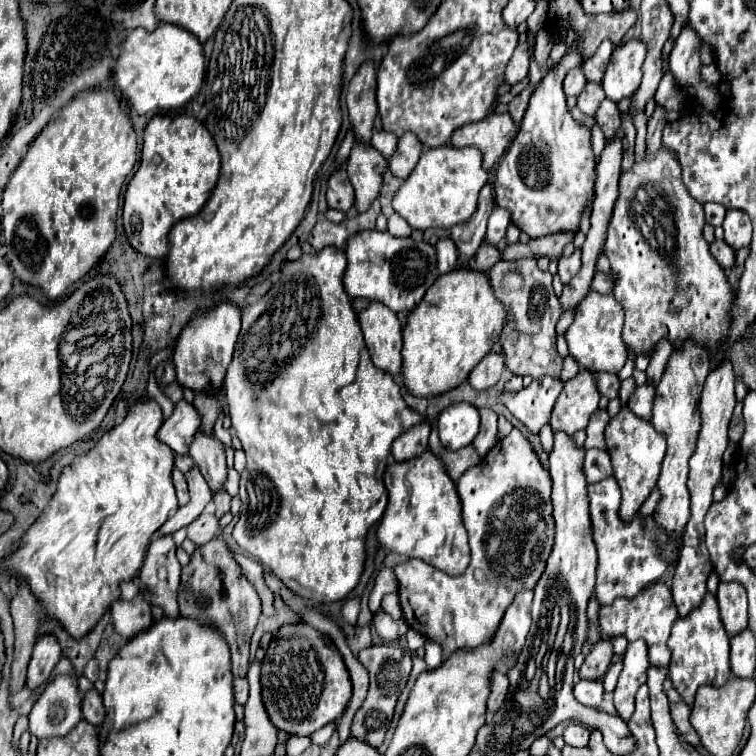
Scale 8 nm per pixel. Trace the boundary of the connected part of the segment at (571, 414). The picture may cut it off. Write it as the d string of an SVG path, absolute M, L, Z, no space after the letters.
M581 370L575 378L565 382L563 392L559 394L553 414L551 428L553 432L565 432L573 436L577 430L583 430L589 424L591 414L597 410L599 392L591 372Z

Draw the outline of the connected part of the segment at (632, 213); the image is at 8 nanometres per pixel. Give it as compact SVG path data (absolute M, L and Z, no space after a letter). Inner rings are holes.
M661 148L657 154L649 156L645 154L645 158L641 162L635 162L633 168L629 172L621 174L619 180L619 198L615 202L615 210L613 210L613 218L609 222L609 232L607 232L607 242L605 242L605 254L611 262L611 272L615 276L615 288L613 294L617 298L617 302L625 308L625 328L623 328L623 340L627 344L629 350L633 350L635 354L651 354L657 346L657 342L661 338L667 338L673 348L683 346L689 338L693 338L693 342L701 342L707 350L709 350L709 358L713 364L713 346L717 346L715 342L721 342L721 338L725 338L725 326L729 326L729 310L733 308L733 286L727 282L727 276L723 272L723 268L719 266L719 262L713 258L713 254L709 252L709 244L703 238L703 226L705 226L705 214L703 214L703 204L699 204L687 190L685 184L681 182L681 166L677 162L677 158L673 158L673 154L665 148Z

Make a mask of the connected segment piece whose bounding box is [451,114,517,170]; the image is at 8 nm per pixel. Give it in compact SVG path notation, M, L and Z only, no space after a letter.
M491 114L479 122L457 128L451 136L455 148L475 146L483 154L485 170L491 170L505 154L517 134L517 126L509 114Z

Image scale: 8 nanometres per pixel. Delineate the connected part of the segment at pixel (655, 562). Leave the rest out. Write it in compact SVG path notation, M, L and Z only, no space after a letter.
M613 476L589 484L587 486L589 496L589 516L591 516L591 530L593 530L593 542L597 548L597 584L595 594L599 604L611 604L615 598L635 598L637 592L641 592L645 586L653 584L661 578L661 574L667 568L667 562L659 554L659 544L655 538L659 538L653 516L647 520L641 520L635 516L629 524L625 524L619 518L619 502L621 492L617 486L617 480Z

